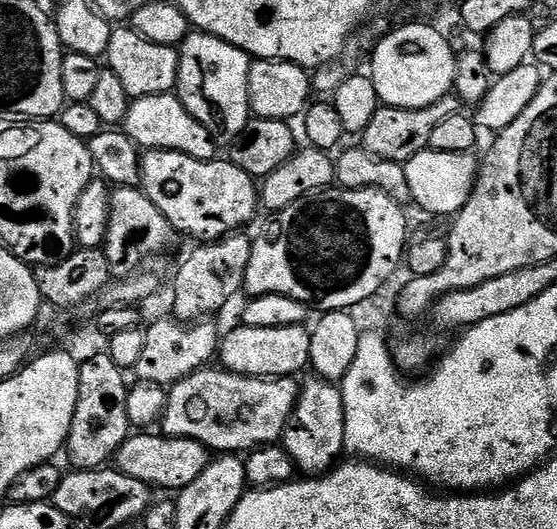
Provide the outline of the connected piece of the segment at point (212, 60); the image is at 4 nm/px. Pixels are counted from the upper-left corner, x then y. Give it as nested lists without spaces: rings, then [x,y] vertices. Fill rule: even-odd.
[[[201,31],[191,32],[178,49],[178,88],[176,95],[193,117],[200,119],[215,142],[231,143],[252,118],[248,75],[250,54],[232,43]]]

